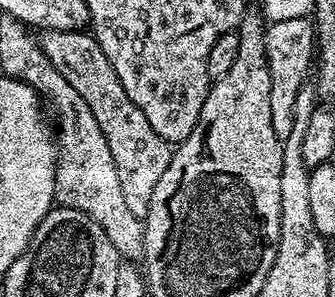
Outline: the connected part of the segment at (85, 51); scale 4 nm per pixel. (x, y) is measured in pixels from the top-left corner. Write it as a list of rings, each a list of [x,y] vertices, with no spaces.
[[[46,29],[39,34],[38,40],[40,50],[58,71],[62,71],[66,83],[70,83],[70,87],[86,99],[86,107],[94,111],[94,119],[98,119],[98,127],[102,127],[102,135],[106,135],[110,155],[114,155],[114,167],[118,167],[118,184],[122,187],[126,207],[130,207],[134,216],[143,219],[150,207],[150,195],[154,195],[154,187],[158,187],[158,179],[162,179],[166,167],[170,167],[173,146],[150,127],[146,115],[142,115],[130,95],[126,95],[126,87],[122,87],[114,67],[110,67],[110,59],[106,59],[106,51],[102,51],[91,32]]]

